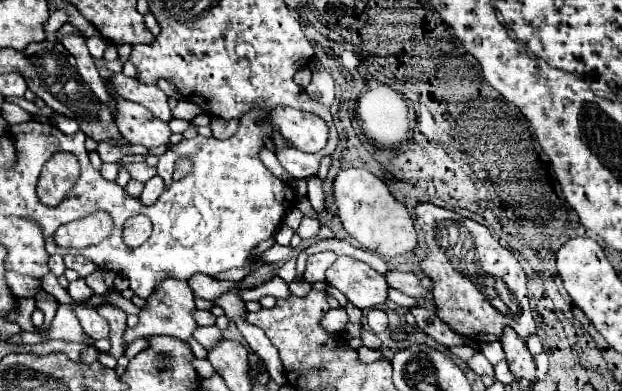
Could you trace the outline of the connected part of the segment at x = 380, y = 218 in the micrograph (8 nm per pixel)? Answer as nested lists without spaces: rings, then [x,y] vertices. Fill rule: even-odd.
[[[342,169],[334,179],[334,197],[344,229],[360,241],[368,251],[376,251],[386,259],[400,257],[418,247],[418,231],[414,219],[386,187],[386,183],[366,169]]]

